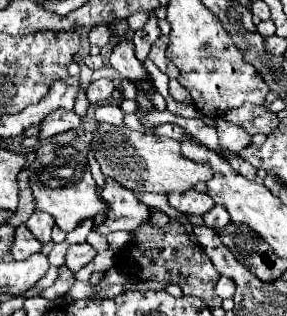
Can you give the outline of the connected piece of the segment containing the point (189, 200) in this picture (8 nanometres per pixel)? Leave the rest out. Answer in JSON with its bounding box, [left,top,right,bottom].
[169,190,215,216]

